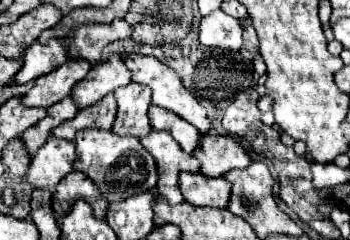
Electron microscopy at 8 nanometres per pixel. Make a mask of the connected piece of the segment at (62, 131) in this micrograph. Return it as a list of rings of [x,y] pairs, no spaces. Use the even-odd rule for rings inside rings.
[[[109,93],[99,103],[81,109],[73,119],[61,123],[57,129],[53,129],[53,135],[71,141],[77,131],[87,129],[87,127],[111,129],[113,121],[115,121],[115,113],[117,113],[117,103],[115,103],[113,93]]]

